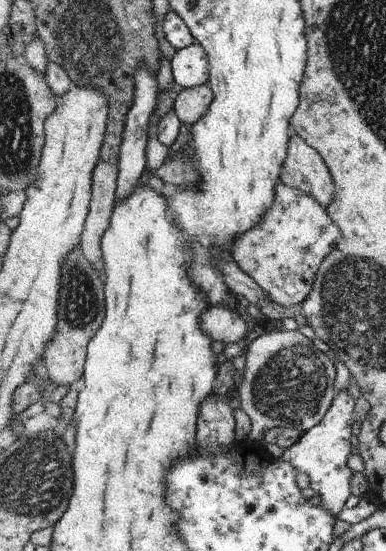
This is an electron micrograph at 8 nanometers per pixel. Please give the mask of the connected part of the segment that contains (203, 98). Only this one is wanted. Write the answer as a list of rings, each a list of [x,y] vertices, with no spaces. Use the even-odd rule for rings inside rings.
[[[209,84],[191,89],[180,89],[173,111],[181,123],[195,125],[199,124],[210,111],[213,101],[214,91],[211,90]]]

